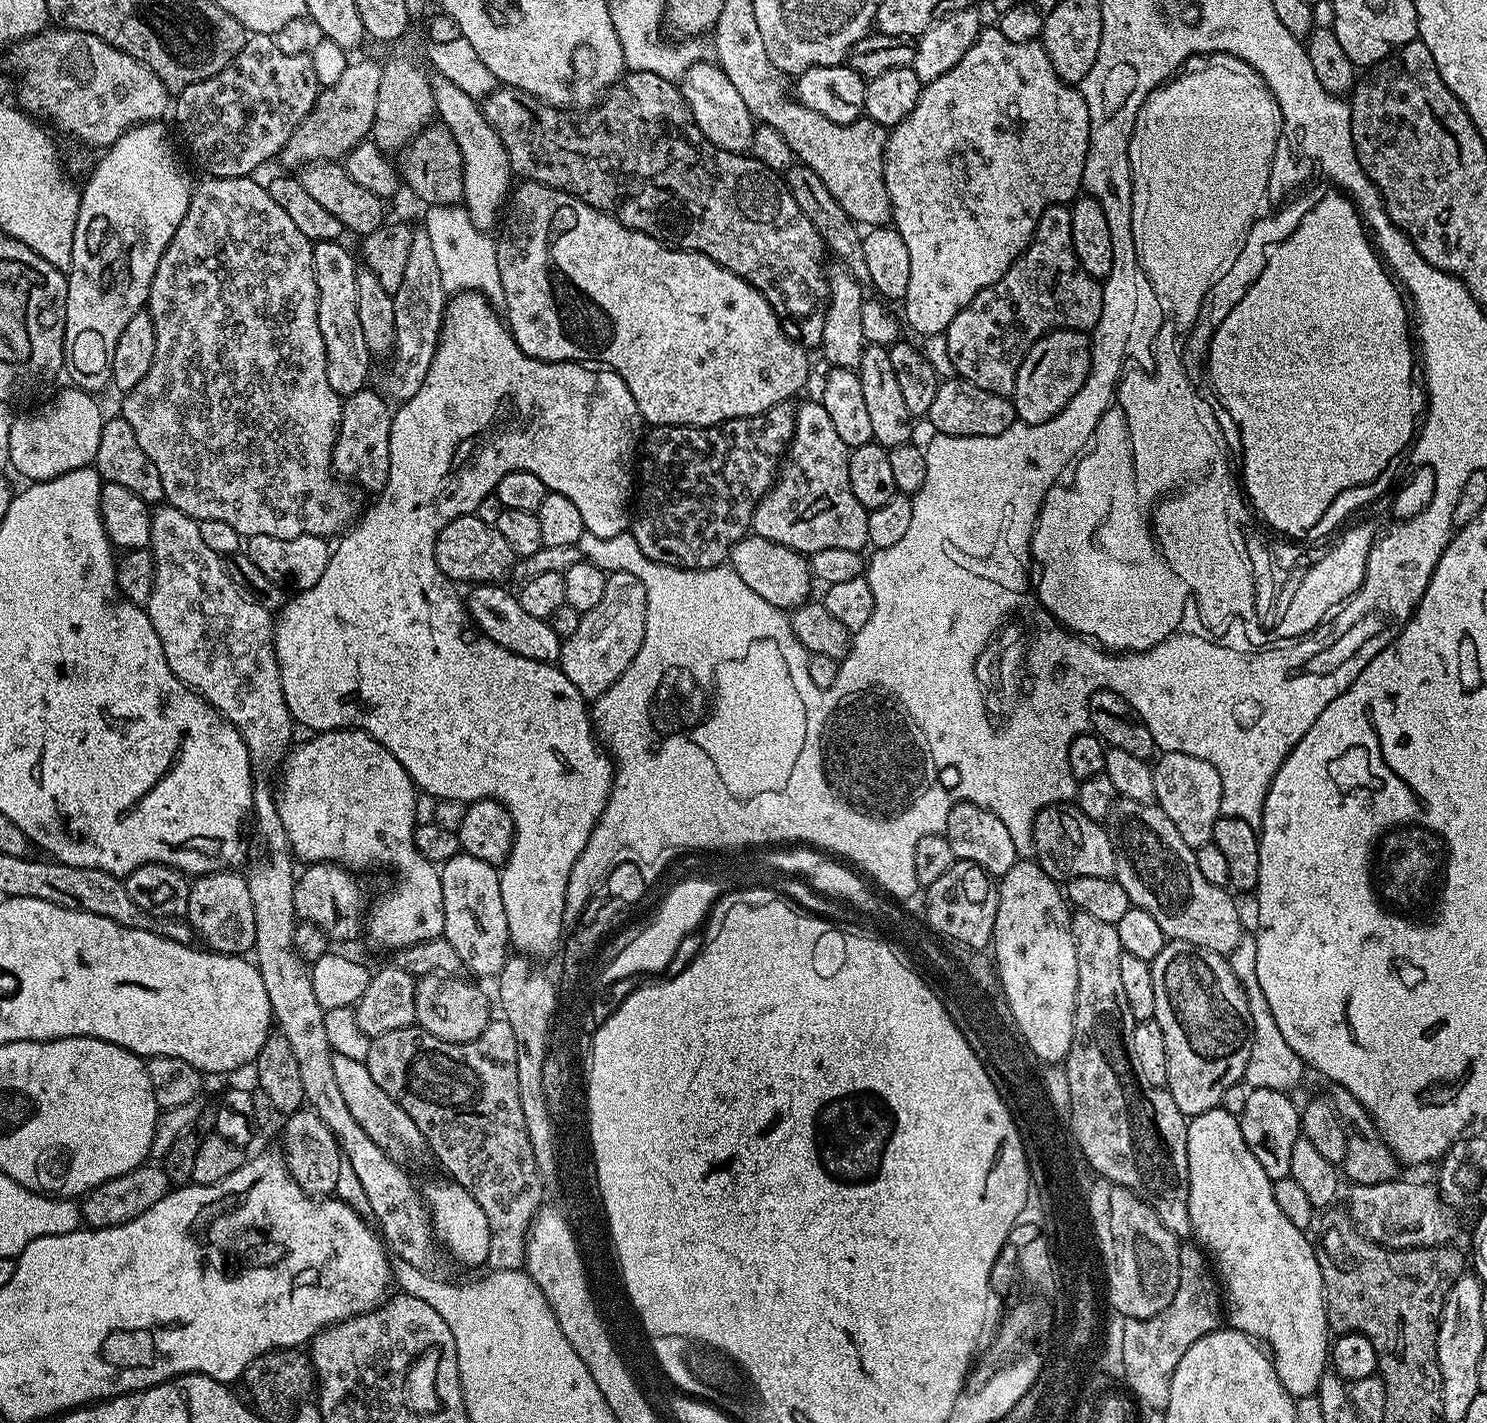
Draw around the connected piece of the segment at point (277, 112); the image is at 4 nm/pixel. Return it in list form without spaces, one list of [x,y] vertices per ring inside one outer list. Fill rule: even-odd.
[[[251,33],[242,50],[218,75],[191,83],[174,100],[176,120],[189,152],[211,177],[253,175],[266,160],[275,159],[320,93],[311,55],[286,55],[277,50],[271,33]]]

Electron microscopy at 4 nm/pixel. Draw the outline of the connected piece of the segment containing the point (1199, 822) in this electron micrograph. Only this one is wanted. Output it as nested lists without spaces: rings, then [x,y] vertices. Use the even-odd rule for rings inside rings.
[[[1166,752],[1151,765],[1154,782],[1154,803],[1161,808],[1174,822],[1178,834],[1182,834],[1182,842],[1193,850],[1212,843],[1214,822],[1222,815],[1222,778],[1218,778],[1218,770],[1208,760],[1194,758],[1181,752]]]

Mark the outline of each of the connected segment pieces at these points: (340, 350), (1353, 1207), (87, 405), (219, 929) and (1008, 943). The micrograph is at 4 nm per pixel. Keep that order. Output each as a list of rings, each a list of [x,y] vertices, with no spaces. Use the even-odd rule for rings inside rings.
[[[317,240],[312,246],[314,278],[318,286],[318,330],[322,330],[322,342],[326,346],[326,382],[330,382],[342,398],[353,396],[369,383],[368,367],[374,363],[374,357],[368,351],[366,338],[362,338],[362,325],[358,322],[358,260],[343,248],[340,240]]]
[[[1397,1178],[1378,1182],[1374,1186],[1352,1184],[1348,1192],[1346,1211],[1357,1228],[1369,1240],[1383,1248],[1434,1248],[1444,1246],[1456,1232],[1452,1216],[1436,1216],[1438,1188],[1435,1183],[1415,1184],[1412,1180]]]
[[[75,386],[54,395],[50,400],[42,403],[38,408],[20,416],[17,415],[11,424],[10,430],[10,466],[16,470],[25,481],[40,483],[53,480],[70,470],[87,468],[95,463],[98,452],[99,439],[102,434],[102,426],[106,419],[105,413],[96,402],[97,397],[84,389]]]
[[[236,870],[211,872],[197,876],[191,881],[190,906],[186,917],[194,931],[196,939],[209,952],[221,952],[224,956],[244,956],[256,947],[256,927],[254,926],[254,902],[250,902],[250,886],[247,879]]]
[[[1028,858],[1021,859],[1014,866],[1010,866],[1008,873],[999,877],[996,897],[998,898],[998,914],[994,918],[994,934],[992,935],[990,947],[998,969],[1000,969],[1002,974],[1002,986],[1008,987],[1010,1002],[1016,1009],[1018,1027],[1024,1028],[1027,1041],[1032,1044],[1033,1050],[1039,1052],[1041,1058],[1056,1060],[1056,1055],[1059,1052],[1064,1052],[1065,1046],[1071,1040],[1071,1034],[1074,1030],[1074,1014],[1076,1013],[1076,995],[1078,994],[1078,958],[1074,958],[1074,938],[1072,937],[1070,905],[1065,893],[1062,891],[1061,885],[1057,881],[1051,880],[1040,868],[1039,864]]]

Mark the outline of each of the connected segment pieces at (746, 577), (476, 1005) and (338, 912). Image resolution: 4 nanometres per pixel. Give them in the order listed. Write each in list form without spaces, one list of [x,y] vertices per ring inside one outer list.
[[[755,534],[742,537],[733,546],[730,566],[738,578],[742,578],[754,594],[758,594],[758,598],[766,598],[766,602],[783,610],[791,610],[805,603],[809,599],[808,591],[814,585],[809,561],[801,553]]]
[[[459,975],[455,976],[422,976],[416,981],[416,997],[414,998],[414,1010],[416,1011],[416,1024],[424,1028],[430,1034],[434,1034],[434,1038],[442,1038],[442,1042],[454,1042],[461,1044],[462,1042],[470,1042],[474,1038],[478,1038],[482,1034],[482,1030],[486,1030],[490,1013],[488,1013],[488,1000],[484,997],[484,992],[471,979],[460,980]]]
[[[308,864],[305,869],[305,872],[301,871],[297,875],[294,886],[294,910],[297,917],[303,923],[318,926],[332,942],[352,940],[359,932],[361,935],[365,908],[364,888],[356,877],[359,875],[343,864]]]

